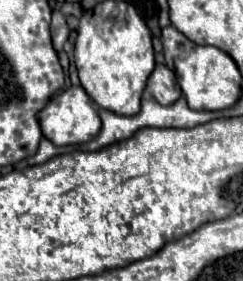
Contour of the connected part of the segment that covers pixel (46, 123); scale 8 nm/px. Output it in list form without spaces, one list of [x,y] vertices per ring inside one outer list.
[[[70,87],[64,93],[54,95],[48,101],[48,105],[38,113],[38,123],[40,123],[42,135],[54,145],[76,145],[76,143],[90,141],[92,137],[96,137],[96,133],[102,127],[98,109],[82,87]]]

